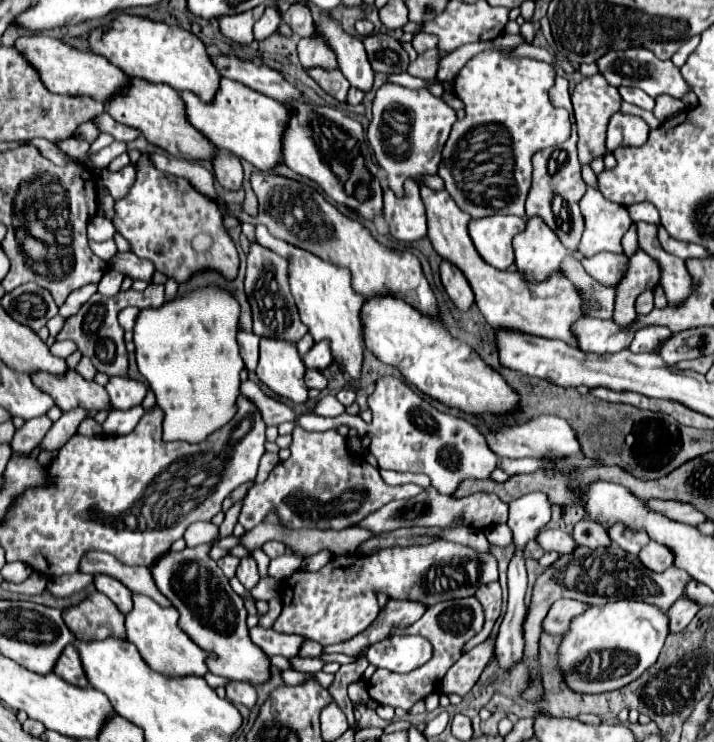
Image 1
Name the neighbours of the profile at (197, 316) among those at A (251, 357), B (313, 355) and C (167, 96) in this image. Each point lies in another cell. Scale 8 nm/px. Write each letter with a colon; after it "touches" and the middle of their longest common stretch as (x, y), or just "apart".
A: touches (239, 347)
B: apart
C: apart

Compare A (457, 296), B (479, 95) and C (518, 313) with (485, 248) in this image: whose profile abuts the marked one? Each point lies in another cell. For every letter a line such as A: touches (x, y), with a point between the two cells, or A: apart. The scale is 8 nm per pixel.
A: apart
B: touches (500, 213)
C: touches (478, 252)

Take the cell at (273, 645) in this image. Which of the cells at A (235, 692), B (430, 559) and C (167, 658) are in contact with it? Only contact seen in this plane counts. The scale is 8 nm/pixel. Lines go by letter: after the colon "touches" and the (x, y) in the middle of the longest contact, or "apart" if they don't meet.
A: apart
B: touches (287, 633)
C: apart

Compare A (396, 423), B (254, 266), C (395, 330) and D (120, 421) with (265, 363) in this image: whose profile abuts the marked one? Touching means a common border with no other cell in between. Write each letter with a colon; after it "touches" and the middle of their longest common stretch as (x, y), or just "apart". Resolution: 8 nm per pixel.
A: apart
B: touches (278, 339)
C: apart
D: apart

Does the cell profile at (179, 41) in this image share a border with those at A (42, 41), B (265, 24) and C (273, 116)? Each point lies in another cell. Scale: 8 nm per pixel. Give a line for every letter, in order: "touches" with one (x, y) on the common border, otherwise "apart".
A: touches (110, 62)
B: apart
C: touches (198, 95)

